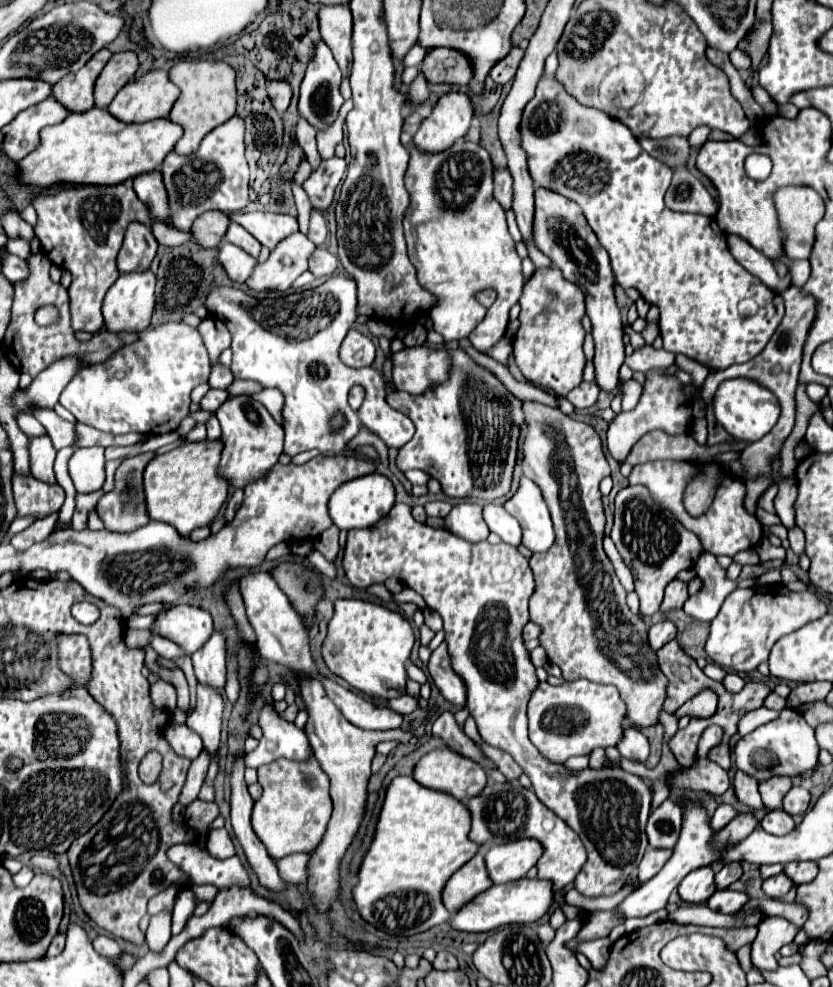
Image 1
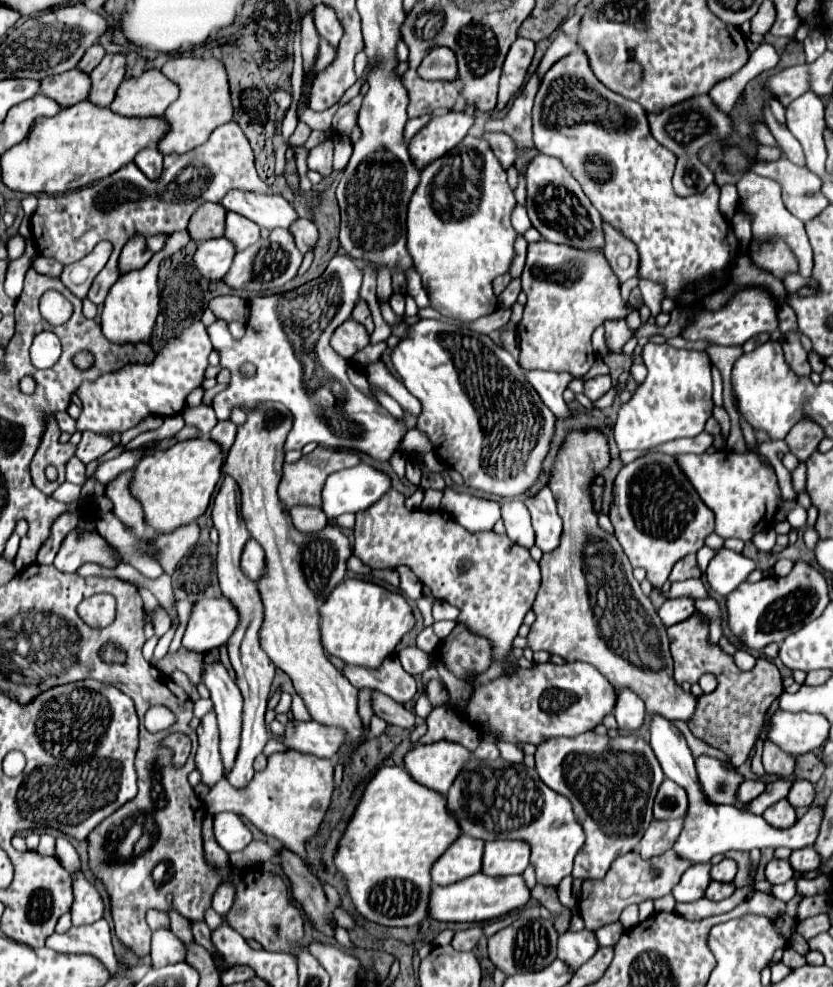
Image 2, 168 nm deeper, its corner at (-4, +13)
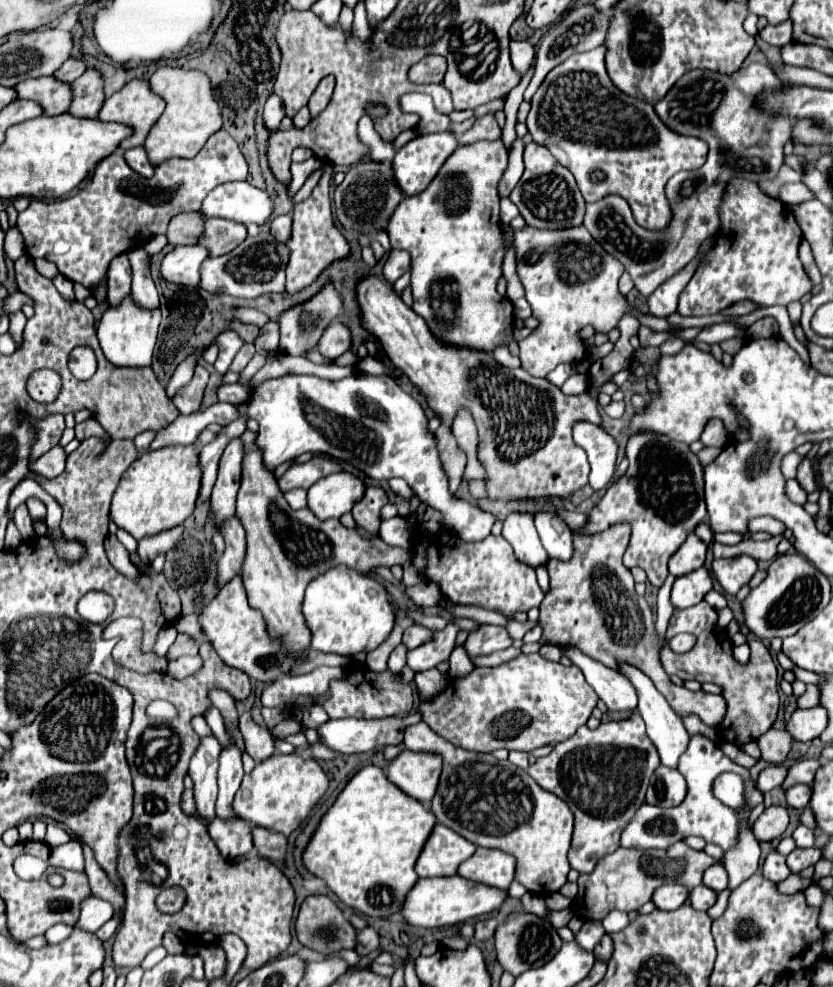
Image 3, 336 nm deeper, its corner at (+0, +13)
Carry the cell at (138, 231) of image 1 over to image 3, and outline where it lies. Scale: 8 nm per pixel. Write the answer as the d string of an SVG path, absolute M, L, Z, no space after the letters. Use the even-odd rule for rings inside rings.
M127 255L115 257L107 271L107 301L109 305L119 305L131 291L131 265Z

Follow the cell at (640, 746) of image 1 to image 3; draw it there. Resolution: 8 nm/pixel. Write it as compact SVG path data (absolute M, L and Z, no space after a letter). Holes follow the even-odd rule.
M565 649L563 653L573 661L573 665L583 671L587 683L595 689L595 693L607 705L609 711L623 713L633 711L637 707L637 691L633 689L633 685L629 685L627 677L583 655L577 649Z

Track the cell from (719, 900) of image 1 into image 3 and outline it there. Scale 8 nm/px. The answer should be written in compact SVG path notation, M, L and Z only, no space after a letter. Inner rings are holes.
M699 885L699 887L693 887L691 889L691 897L689 897L689 903L693 909L697 911L707 911L709 907L713 907L717 899L717 893L705 885Z

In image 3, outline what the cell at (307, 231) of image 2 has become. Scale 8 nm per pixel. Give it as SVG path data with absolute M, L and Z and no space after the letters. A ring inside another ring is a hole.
M279 215L279 217L273 217L271 221L271 235L281 241L281 243L287 243L289 237L291 237L291 215Z

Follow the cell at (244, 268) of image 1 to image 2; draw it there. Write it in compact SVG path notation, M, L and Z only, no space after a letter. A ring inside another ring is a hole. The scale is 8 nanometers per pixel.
M219 237L213 241L201 241L197 245L197 251L193 255L193 263L195 263L195 269L205 279L217 281L229 271L233 257L235 257L233 243L225 241L225 237Z

